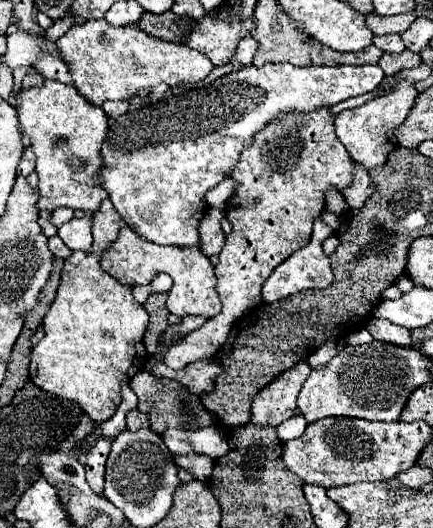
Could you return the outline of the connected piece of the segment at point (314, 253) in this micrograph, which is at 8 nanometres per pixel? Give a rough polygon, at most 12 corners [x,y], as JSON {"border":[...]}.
{"border":[[314,221],[306,247],[282,261],[262,287],[262,305],[334,281],[322,241],[332,231]]}

